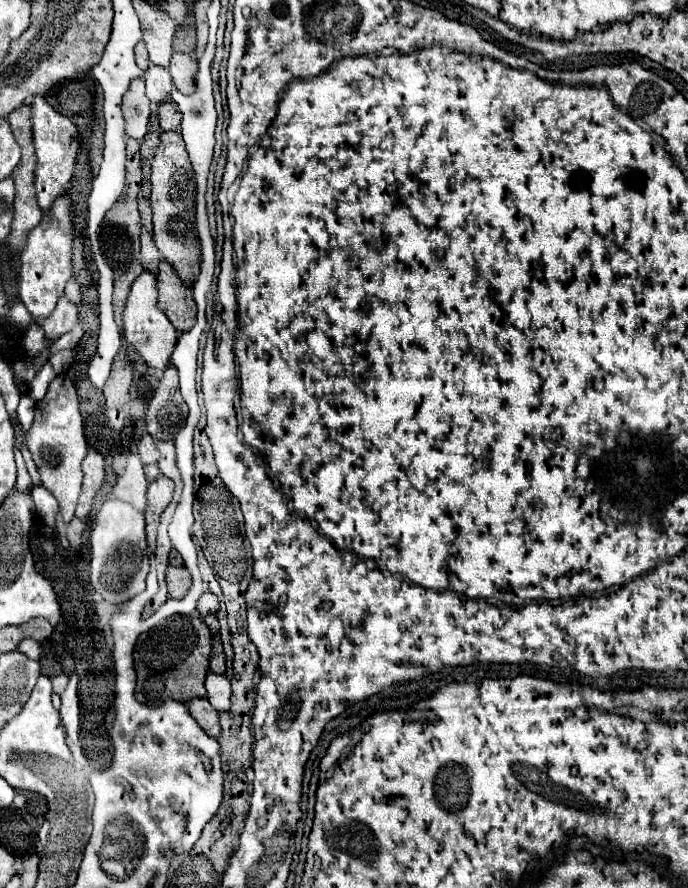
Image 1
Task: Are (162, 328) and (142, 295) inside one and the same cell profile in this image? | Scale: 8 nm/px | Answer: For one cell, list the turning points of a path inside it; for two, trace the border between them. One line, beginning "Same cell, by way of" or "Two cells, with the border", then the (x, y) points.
Same cell, by way of (153, 312)

